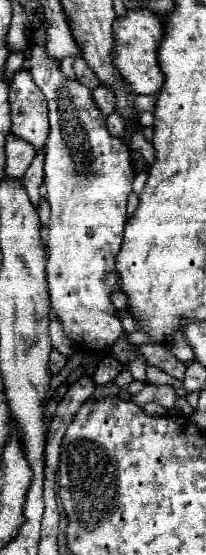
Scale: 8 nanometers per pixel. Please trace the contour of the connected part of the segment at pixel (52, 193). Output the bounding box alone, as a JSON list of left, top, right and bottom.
[27,23,135,349]

